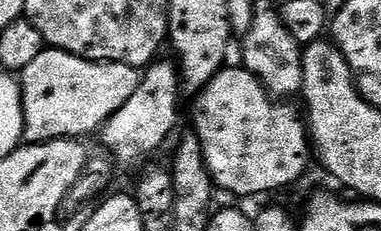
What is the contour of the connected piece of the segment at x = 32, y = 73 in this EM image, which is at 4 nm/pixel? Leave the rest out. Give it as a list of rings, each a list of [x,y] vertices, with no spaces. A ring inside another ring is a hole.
[[[43,49],[20,72],[21,108],[25,118],[26,144],[50,139],[81,139],[100,132],[141,83],[142,72],[122,63],[94,63],[66,51]]]

